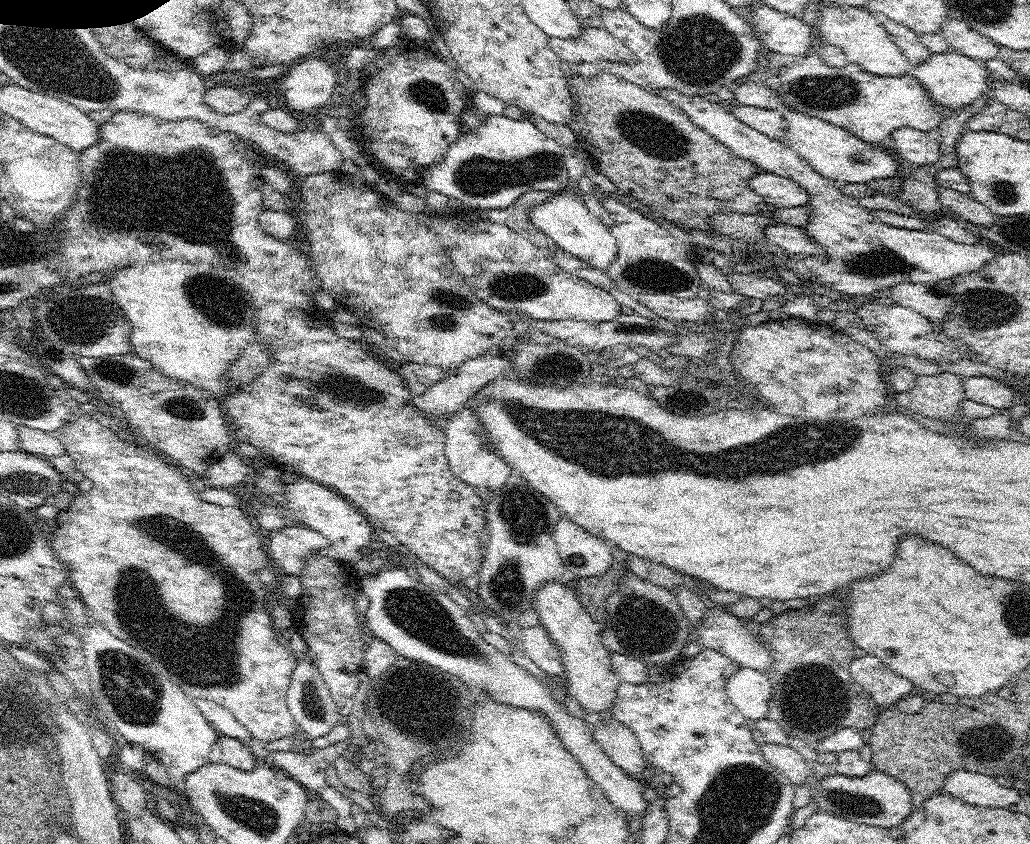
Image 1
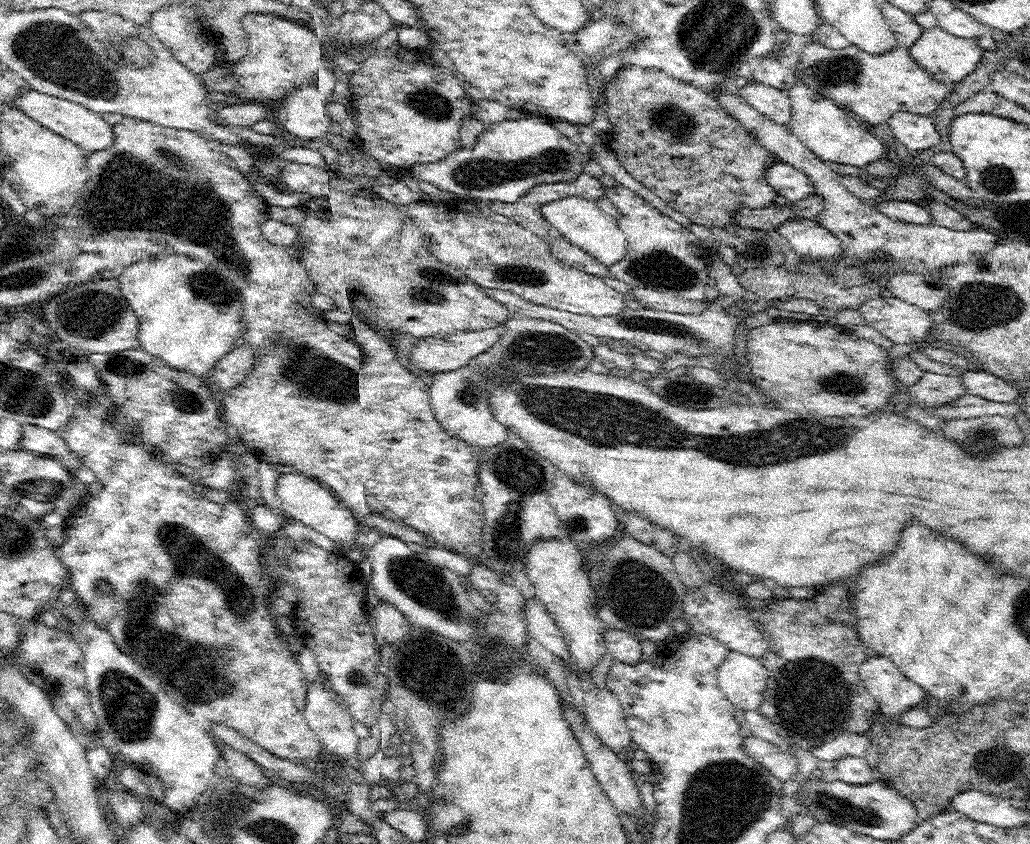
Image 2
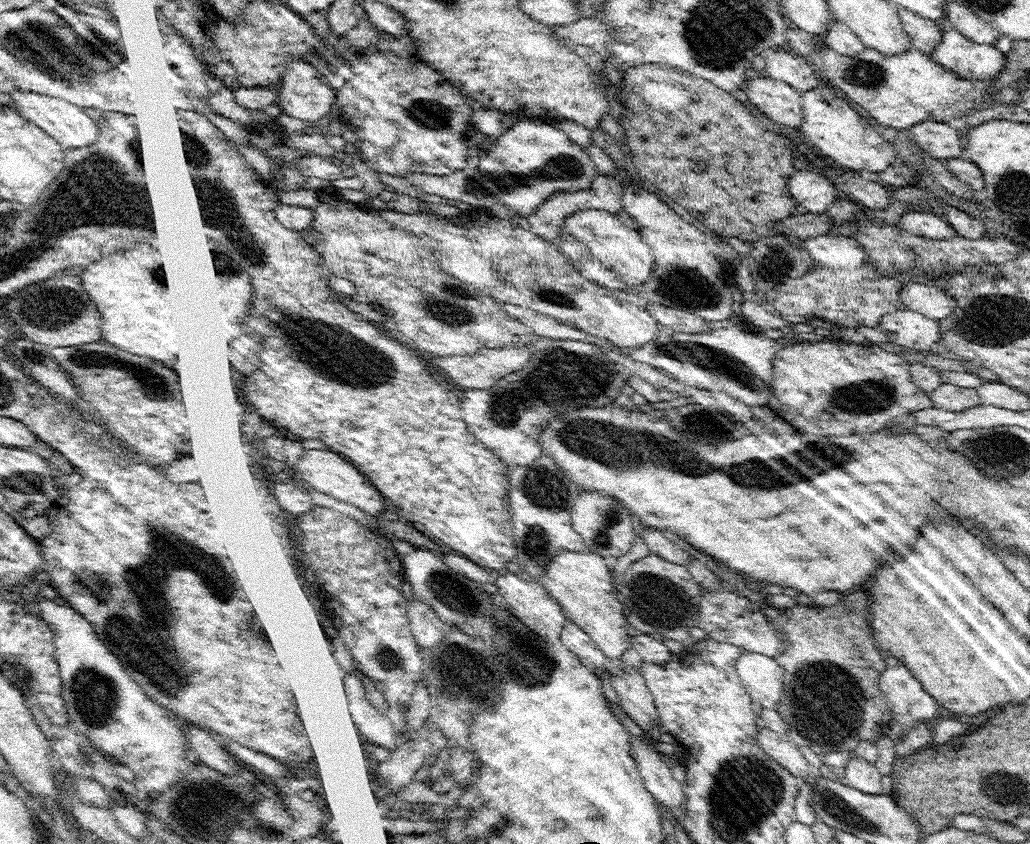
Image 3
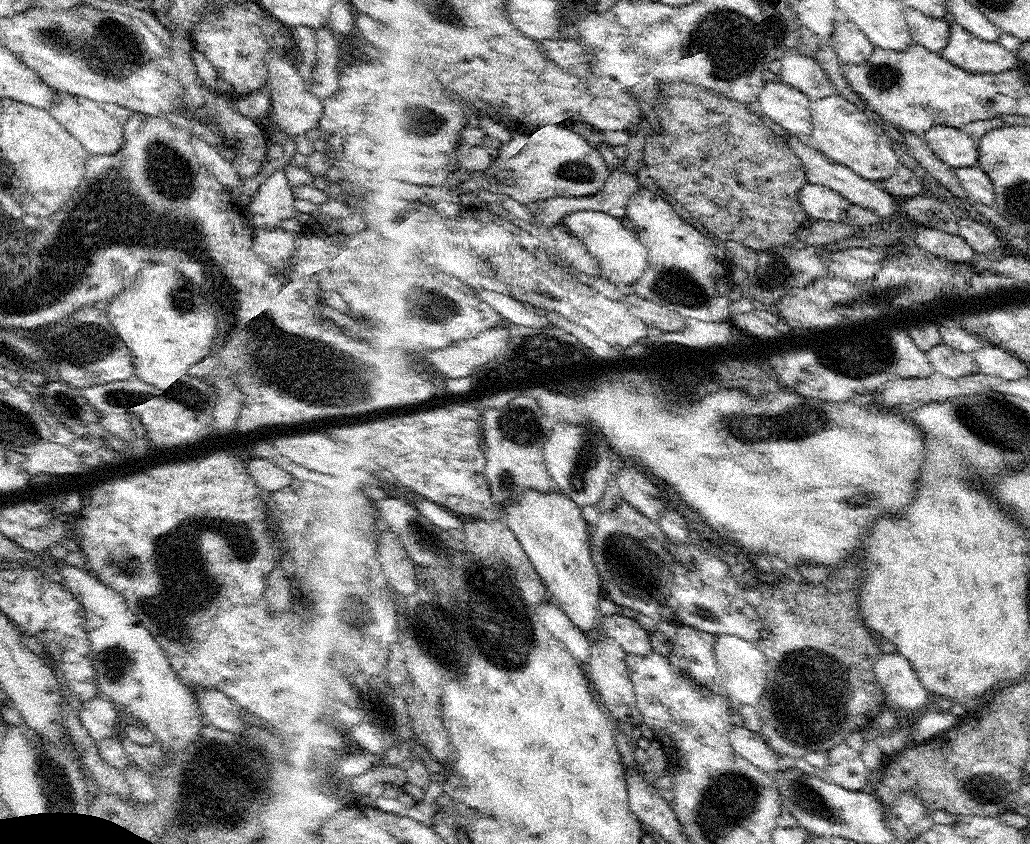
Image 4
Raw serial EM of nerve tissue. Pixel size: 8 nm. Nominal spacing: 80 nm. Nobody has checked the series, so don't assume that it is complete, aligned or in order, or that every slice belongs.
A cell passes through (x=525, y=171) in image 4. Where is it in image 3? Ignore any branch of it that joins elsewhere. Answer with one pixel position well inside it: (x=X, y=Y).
(x=536, y=158)

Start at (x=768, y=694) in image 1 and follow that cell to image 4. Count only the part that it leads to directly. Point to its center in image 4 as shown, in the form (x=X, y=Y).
(x=743, y=667)

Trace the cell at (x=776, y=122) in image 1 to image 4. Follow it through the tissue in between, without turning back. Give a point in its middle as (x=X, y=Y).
(x=795, y=111)

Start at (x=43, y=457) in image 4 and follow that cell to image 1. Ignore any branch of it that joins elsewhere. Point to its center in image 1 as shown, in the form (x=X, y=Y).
(x=44, y=444)

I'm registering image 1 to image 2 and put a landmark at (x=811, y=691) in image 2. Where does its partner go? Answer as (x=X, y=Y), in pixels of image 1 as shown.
(x=809, y=690)

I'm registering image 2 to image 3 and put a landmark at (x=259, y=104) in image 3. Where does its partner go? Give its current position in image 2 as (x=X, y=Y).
(x=257, y=118)

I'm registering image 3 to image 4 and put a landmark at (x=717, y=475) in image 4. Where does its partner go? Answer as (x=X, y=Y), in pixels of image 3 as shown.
(x=734, y=518)

